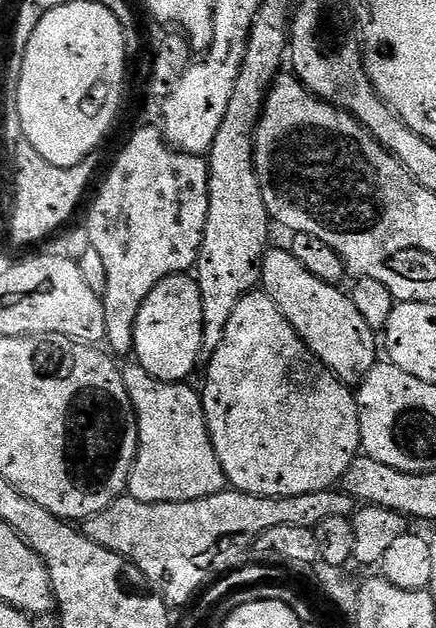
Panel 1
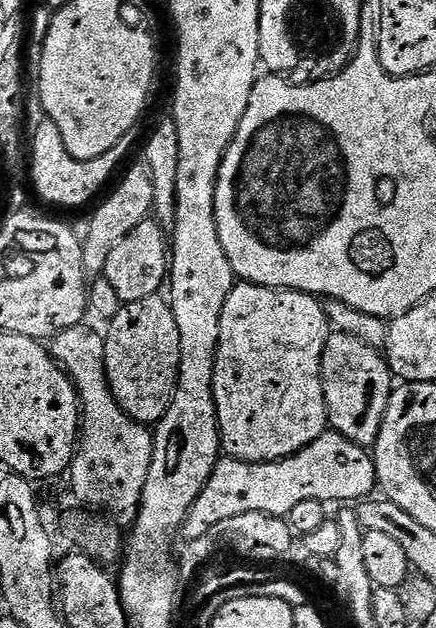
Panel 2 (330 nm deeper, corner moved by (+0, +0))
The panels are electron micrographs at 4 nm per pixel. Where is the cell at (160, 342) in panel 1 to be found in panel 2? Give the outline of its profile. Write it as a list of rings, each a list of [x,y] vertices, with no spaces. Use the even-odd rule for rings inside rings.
[[[157,294],[125,304],[104,336],[104,365],[108,386],[122,410],[145,426],[155,426],[172,405],[180,373],[180,335],[171,303]]]

